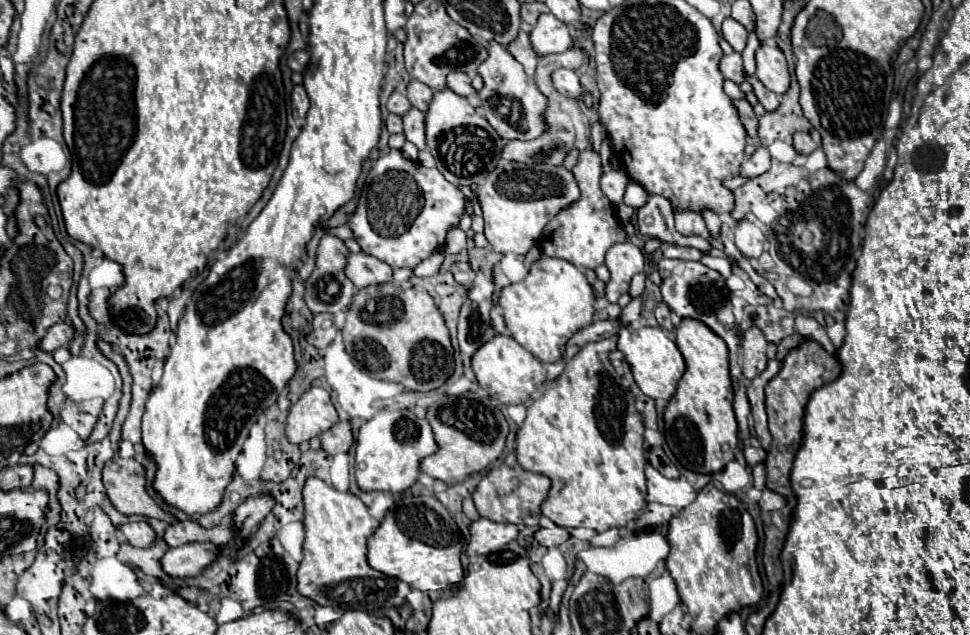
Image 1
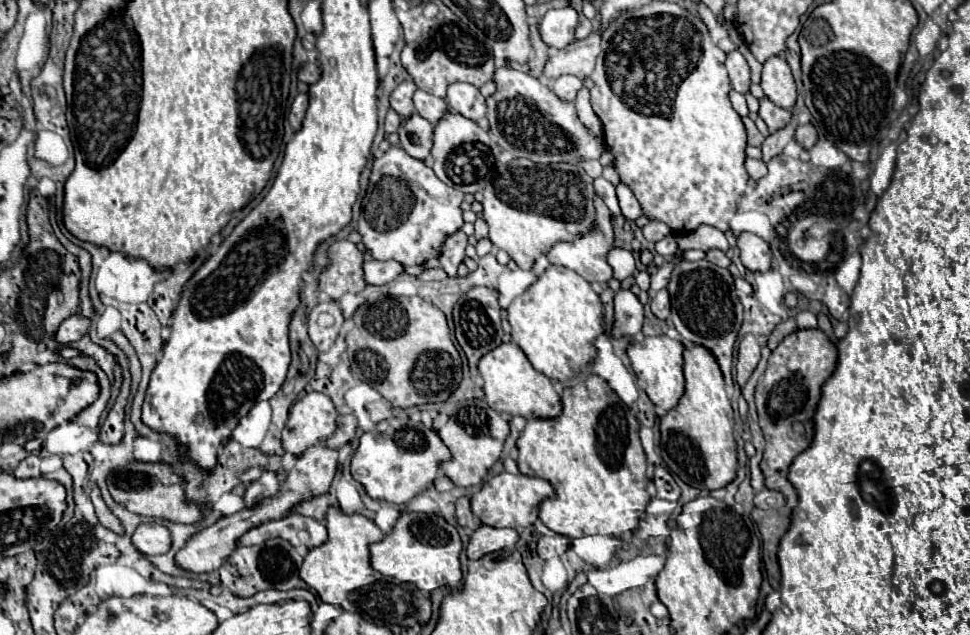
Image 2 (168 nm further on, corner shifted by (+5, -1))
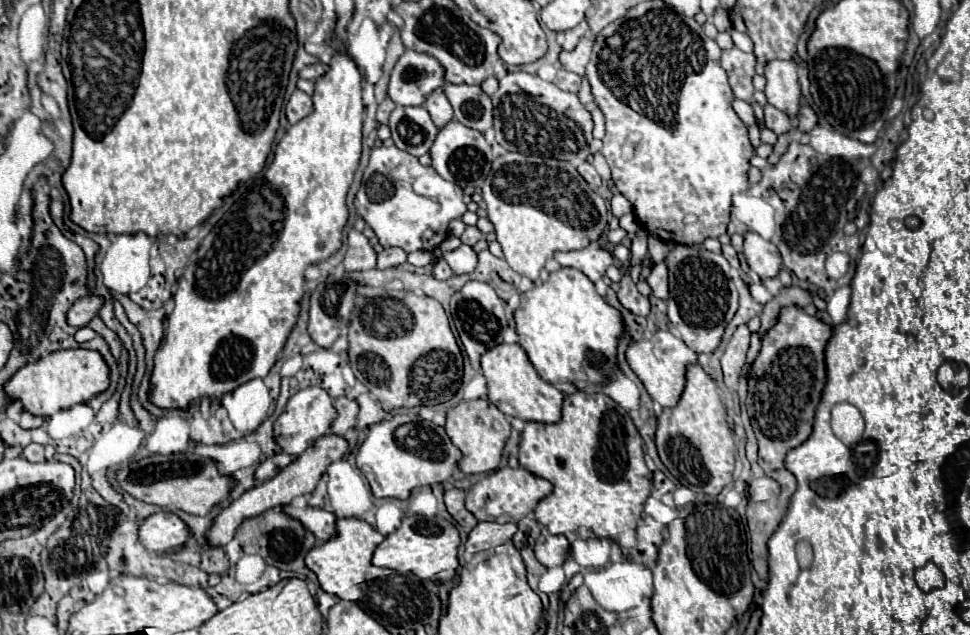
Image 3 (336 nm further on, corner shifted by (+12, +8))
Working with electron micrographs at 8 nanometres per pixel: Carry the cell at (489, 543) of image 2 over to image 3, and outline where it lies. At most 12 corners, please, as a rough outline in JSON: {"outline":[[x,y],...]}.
{"outline":[[478,522],[466,540],[466,552],[496,548],[510,540],[516,524]]}

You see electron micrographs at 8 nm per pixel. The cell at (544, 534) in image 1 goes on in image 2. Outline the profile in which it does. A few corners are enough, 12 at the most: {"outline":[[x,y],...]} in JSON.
{"outline":[[563,535],[539,539],[537,553],[541,559],[563,555],[571,539]]}

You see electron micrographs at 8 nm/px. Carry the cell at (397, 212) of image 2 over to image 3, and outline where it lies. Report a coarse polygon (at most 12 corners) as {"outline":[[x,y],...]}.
{"outline":[[372,148],[354,206],[384,248],[432,252],[458,184]]}

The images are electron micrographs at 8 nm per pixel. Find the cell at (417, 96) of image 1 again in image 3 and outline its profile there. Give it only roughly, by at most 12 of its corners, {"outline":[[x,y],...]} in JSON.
{"outline":[[442,90],[426,96],[424,108],[440,128],[450,122],[452,106]]}

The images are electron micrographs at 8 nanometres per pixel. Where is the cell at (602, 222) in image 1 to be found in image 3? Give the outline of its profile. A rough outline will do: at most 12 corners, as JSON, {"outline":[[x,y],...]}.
{"outline":[[600,242],[554,252],[560,266],[584,272],[592,282],[606,274],[614,256]]}

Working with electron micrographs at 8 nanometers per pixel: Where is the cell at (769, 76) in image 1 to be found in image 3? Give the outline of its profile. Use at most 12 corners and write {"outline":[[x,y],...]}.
{"outline":[[794,60],[764,66],[766,98],[796,118],[800,84]]}

